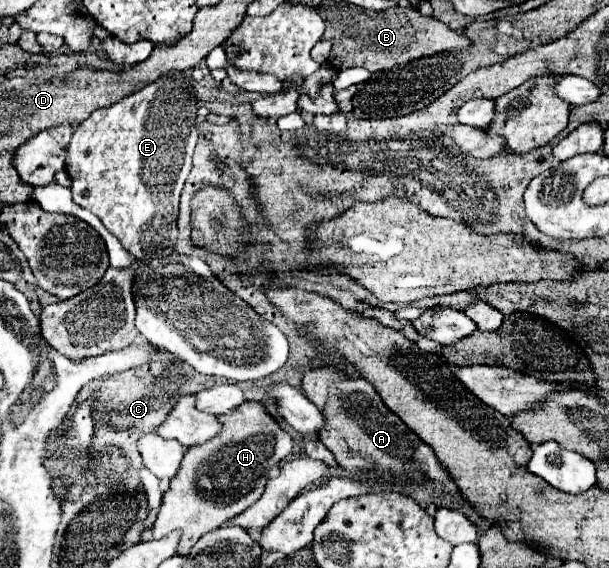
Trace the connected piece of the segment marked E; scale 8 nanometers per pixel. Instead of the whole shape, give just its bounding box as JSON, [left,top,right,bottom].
[66,73,198,261]

